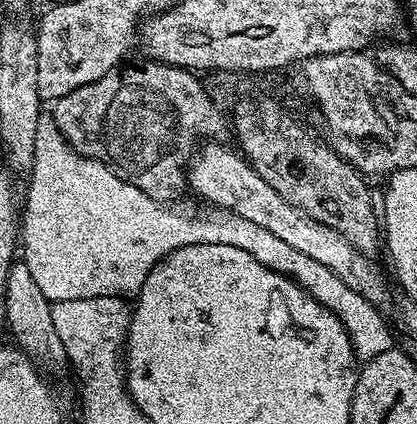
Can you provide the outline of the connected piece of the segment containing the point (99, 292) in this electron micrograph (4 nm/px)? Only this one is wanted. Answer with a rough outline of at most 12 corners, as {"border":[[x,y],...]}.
{"border":[[41,114],[28,268],[49,303],[139,296],[171,251],[234,245],[393,350],[382,311],[231,213],[159,203]]}

